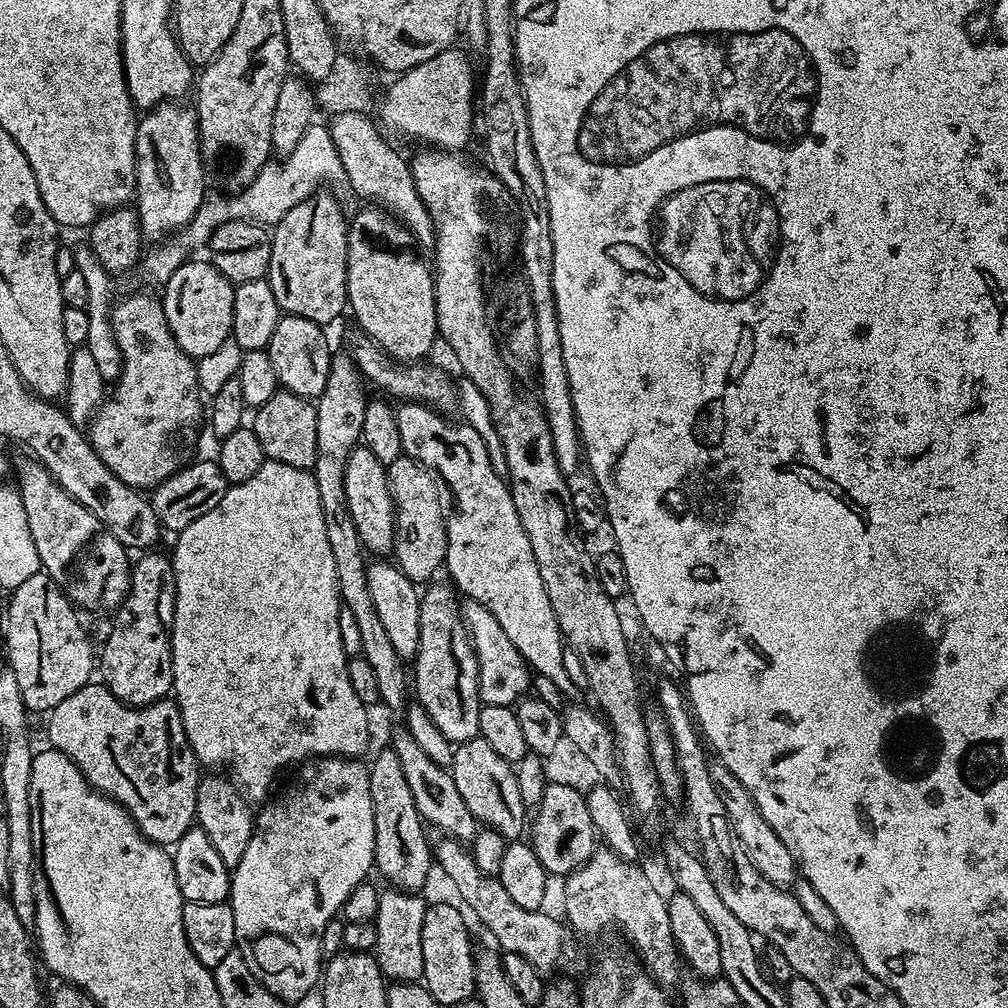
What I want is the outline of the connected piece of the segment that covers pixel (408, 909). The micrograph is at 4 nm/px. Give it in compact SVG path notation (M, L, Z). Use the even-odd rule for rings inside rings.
M391 886L380 892L375 926L377 942L374 955L380 972L392 982L416 982L423 977L422 922L426 900L416 892L406 892ZM386 889L386 890L385 890Z

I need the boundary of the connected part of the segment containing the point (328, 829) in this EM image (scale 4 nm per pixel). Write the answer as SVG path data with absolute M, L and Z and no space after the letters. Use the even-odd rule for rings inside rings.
M322 756L313 758L299 769L300 773L296 776L296 781L281 794L280 797L269 799L259 809L258 815L254 820L250 846L246 846L246 851L242 853L242 862L231 869L230 879L232 890L230 893L230 903L234 910L234 934L236 935L236 948L242 954L246 966L250 966L250 974L270 990L279 1000L295 1002L300 1000L312 987L319 985L322 980L322 950L323 950L323 931L332 920L337 919L338 913L343 909L346 898L359 884L365 883L369 879L368 871L373 871L376 859L374 858L374 802L370 802L370 778L368 768L360 765L361 761L356 758L346 756Z

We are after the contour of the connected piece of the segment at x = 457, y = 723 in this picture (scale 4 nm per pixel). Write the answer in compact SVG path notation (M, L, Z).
M448 582L436 583L429 583L420 598L414 696L420 699L429 722L449 740L449 745L455 746L480 734L478 718L482 705L478 694L478 658L464 620L460 617L461 601L455 587Z

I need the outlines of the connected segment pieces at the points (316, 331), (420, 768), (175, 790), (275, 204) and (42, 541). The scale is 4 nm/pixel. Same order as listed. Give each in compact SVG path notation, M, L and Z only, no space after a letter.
M281 315L273 337L267 346L270 362L274 362L274 374L278 374L280 388L299 396L317 398L326 387L327 378L334 367L332 352L328 349L325 329L306 318Z
M396 728L392 732L390 747L398 760L402 762L402 770L406 773L406 782L410 786L410 794L414 797L414 806L418 806L418 814L425 825L445 832L448 838L465 846L471 845L478 831L478 822L474 814L470 814L470 806L462 799L458 786L454 786L454 778L447 767L444 768L416 741L416 736L408 728Z
M90 682L82 686L82 690L70 694L66 702L58 702L58 706L47 713L46 720L47 743L69 756L97 792L117 800L131 814L132 821L145 838L161 846L175 846L182 834L193 827L202 765L186 738L182 714L175 699L165 698L144 708L134 708L114 698L103 682Z
M314 122L302 134L298 146L290 155L283 157L282 162L269 162L264 169L246 186L243 192L229 195L228 213L229 220L255 221L263 226L274 226L298 202L310 198L321 186L332 186L328 184L341 183L345 179L342 160L339 158L338 150L334 146L334 138L331 137L329 129L320 122Z
M17 451L17 456L13 455L10 460L11 469L14 476L20 479L18 491L22 498L22 506L26 506L26 522L30 522L30 535L34 537L34 546L38 550L40 567L48 573L48 577L67 594L68 599L72 601L77 609L89 608L92 612L104 612L115 610L120 607L120 603L126 598L130 578L132 577L132 568L128 564L129 549L124 547L110 530L86 506L82 506L62 486L52 477L50 470L36 461L35 456L27 451Z

